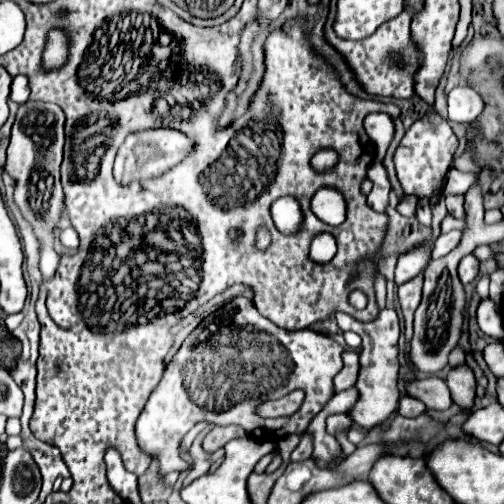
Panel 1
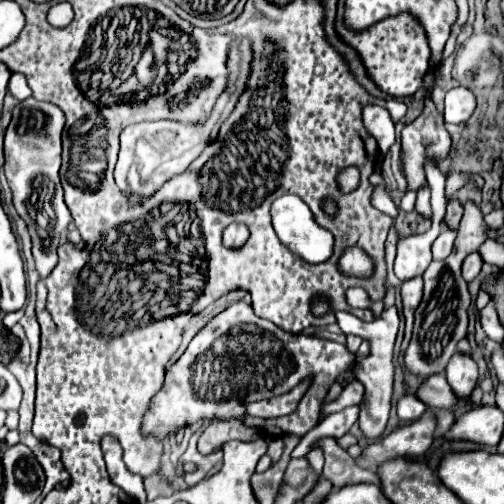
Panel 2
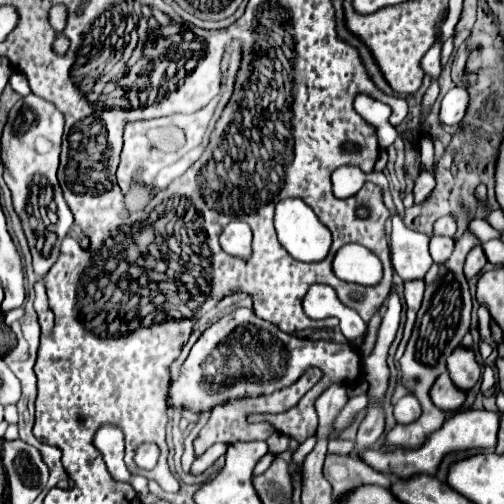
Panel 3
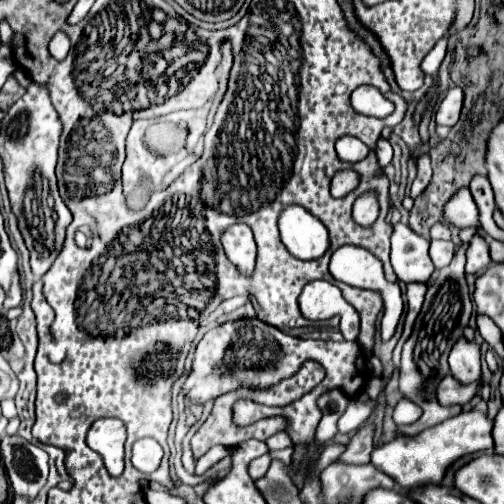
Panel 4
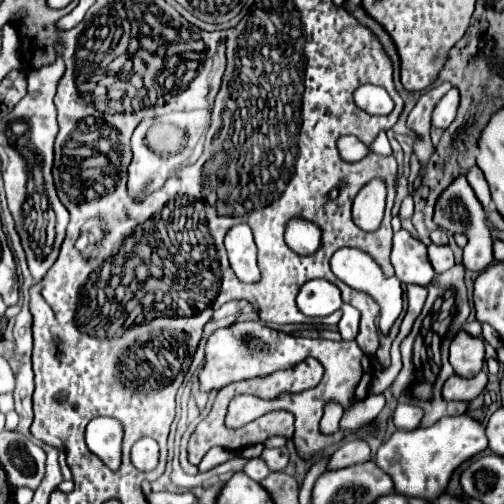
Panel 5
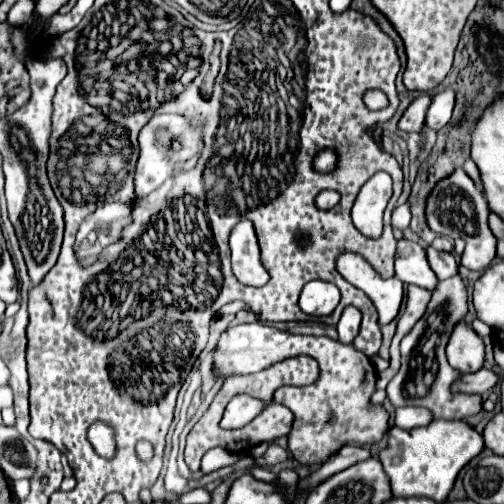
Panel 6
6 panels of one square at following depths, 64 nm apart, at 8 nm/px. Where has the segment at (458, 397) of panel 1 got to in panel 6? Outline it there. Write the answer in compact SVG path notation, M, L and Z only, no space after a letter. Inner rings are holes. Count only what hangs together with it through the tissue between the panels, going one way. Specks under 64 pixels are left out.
M460 322L450 336L446 356L460 374L476 372L484 364L484 342L466 322Z

